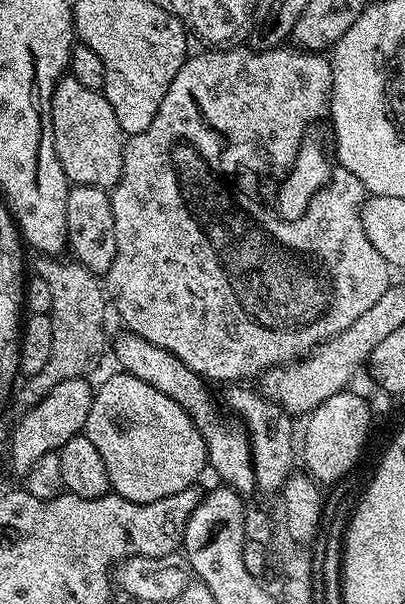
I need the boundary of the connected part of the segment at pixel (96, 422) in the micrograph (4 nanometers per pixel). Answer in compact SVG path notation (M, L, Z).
M116 371L113 377L108 377L100 386L98 384L95 386L90 403L90 415L86 415L83 436L88 437L90 443L94 443L94 447L98 447L98 455L102 455L102 463L106 463L106 475L111 492L130 499L134 503L154 503L154 499L166 499L166 495L178 495L178 491L191 489L197 484L196 480L203 475L204 469L206 473L209 468L206 443L186 410L178 403L174 403L174 399L170 399L170 395L162 395L162 391L158 391L158 387L150 387L150 383L142 383L142 379L123 371Z

